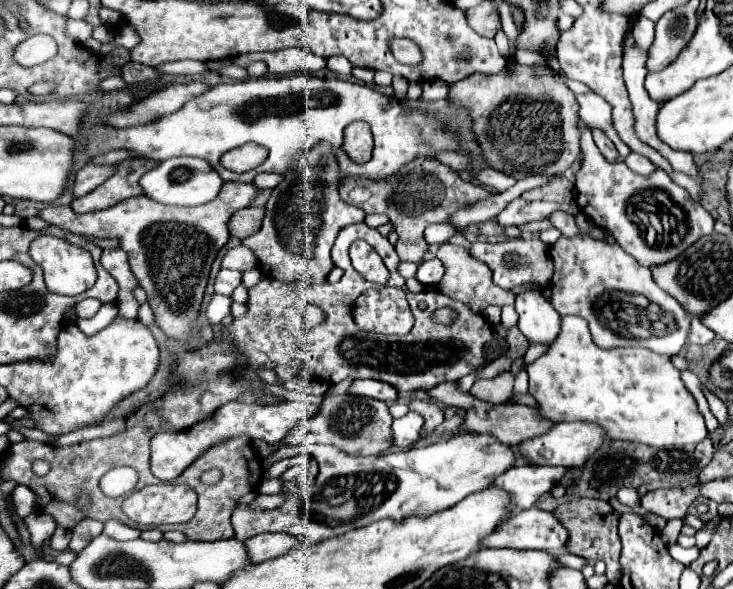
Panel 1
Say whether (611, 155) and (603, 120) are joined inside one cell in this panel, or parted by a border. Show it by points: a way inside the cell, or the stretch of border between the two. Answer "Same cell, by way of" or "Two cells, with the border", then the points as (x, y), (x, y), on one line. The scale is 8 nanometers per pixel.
Two cells, with the border (593, 129), (601, 130), (612, 140), (619, 151), (620, 160)

